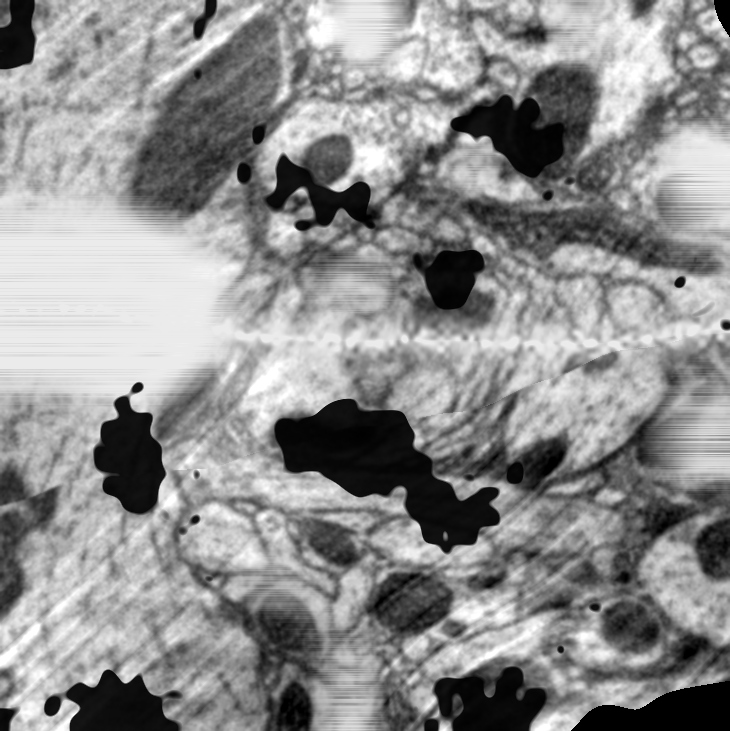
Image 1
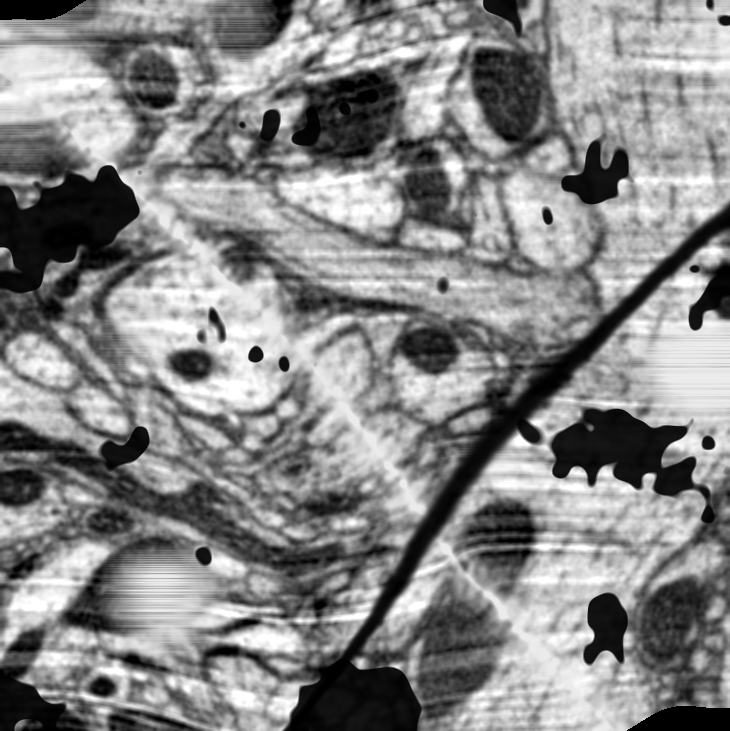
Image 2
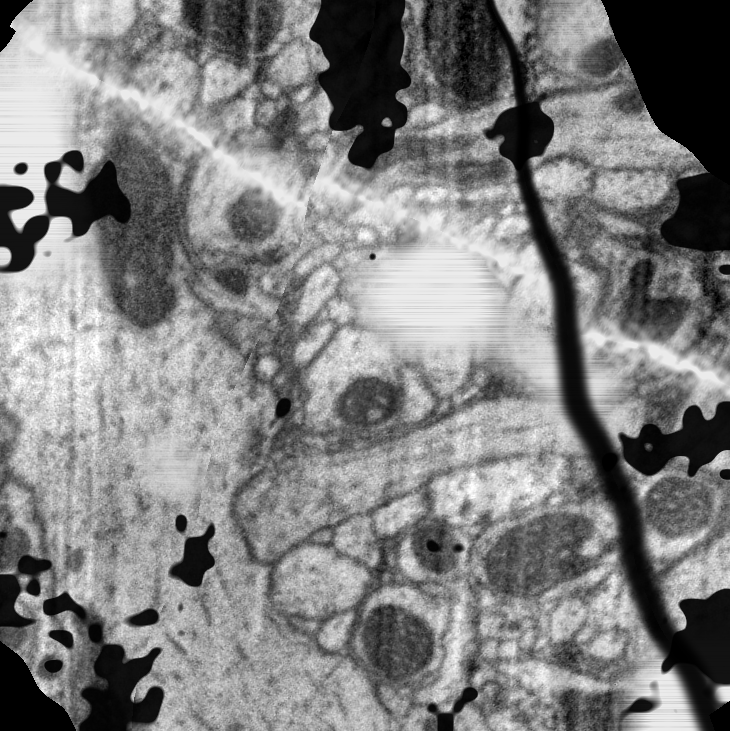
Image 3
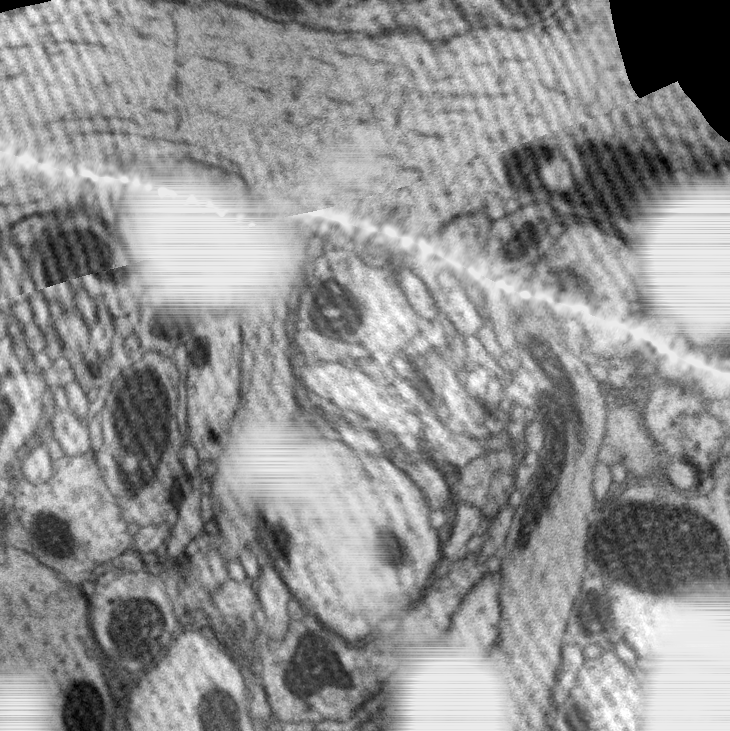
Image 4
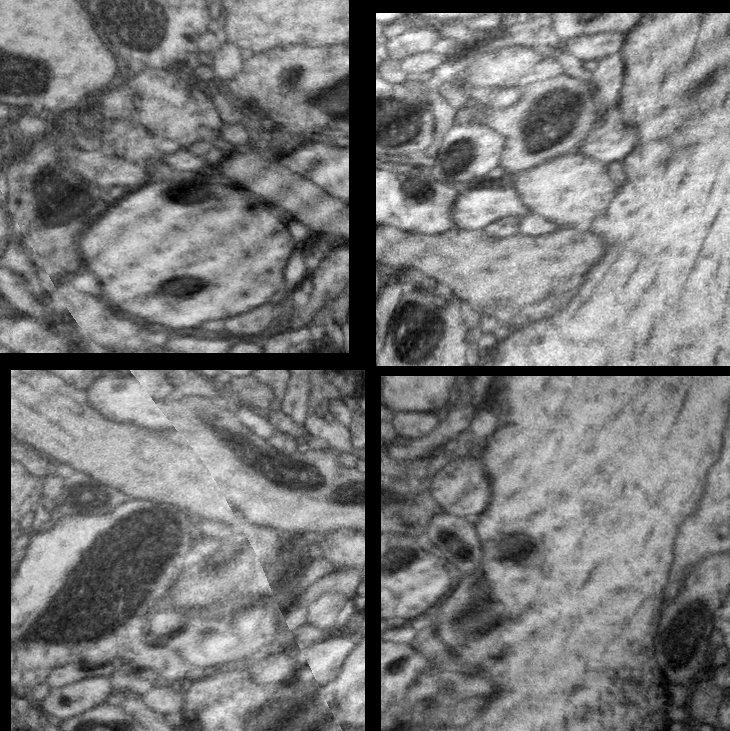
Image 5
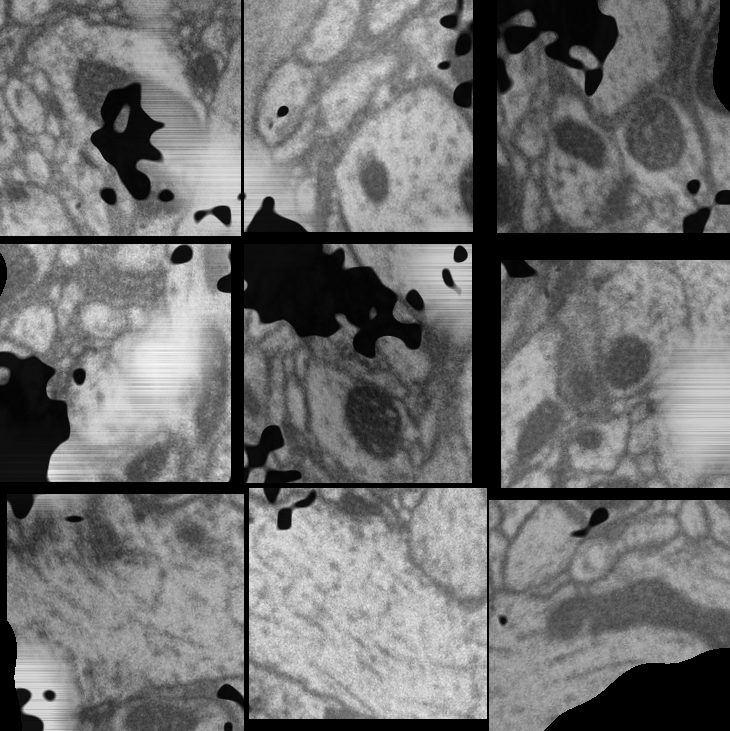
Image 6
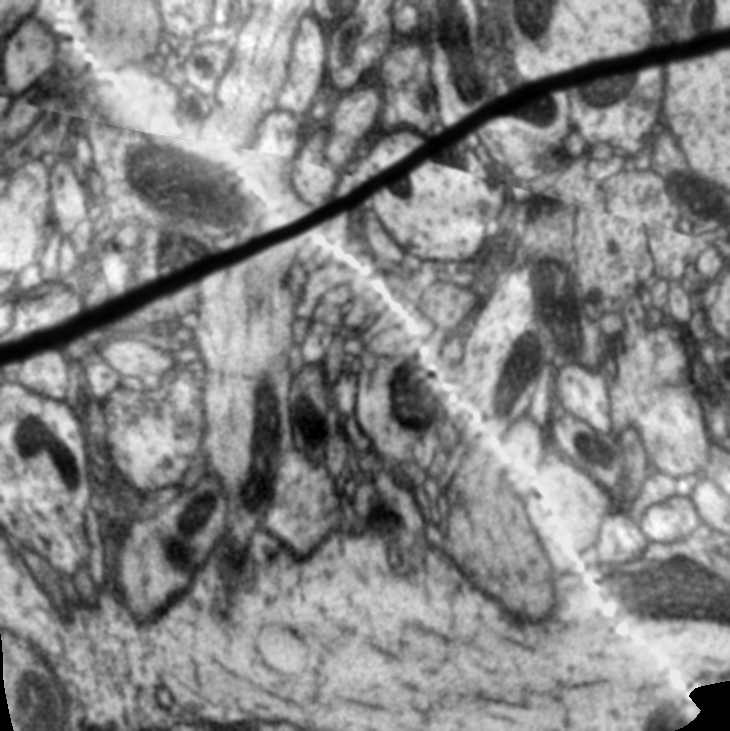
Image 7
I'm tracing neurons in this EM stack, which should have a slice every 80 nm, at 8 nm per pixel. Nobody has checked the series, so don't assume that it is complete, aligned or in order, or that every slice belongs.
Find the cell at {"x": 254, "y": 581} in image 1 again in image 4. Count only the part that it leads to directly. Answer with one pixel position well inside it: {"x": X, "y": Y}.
{"x": 106, "y": 193}

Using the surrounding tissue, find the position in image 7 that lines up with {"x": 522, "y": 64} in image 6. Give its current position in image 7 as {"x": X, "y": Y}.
{"x": 465, "y": 88}

